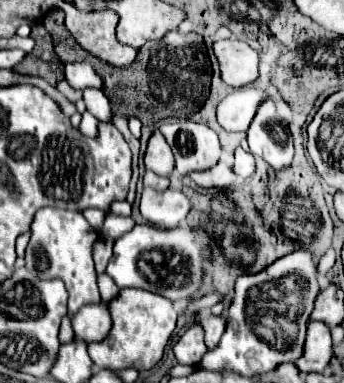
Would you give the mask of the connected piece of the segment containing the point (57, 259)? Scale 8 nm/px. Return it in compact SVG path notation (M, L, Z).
M44 207L34 215L32 221L32 237L26 249L26 267L34 265L36 275L42 279L60 277L66 283L70 293L68 313L74 315L86 303L98 303L100 293L96 285L96 271L92 261L92 245L98 239L98 233L88 225L80 211L66 211L56 207Z

